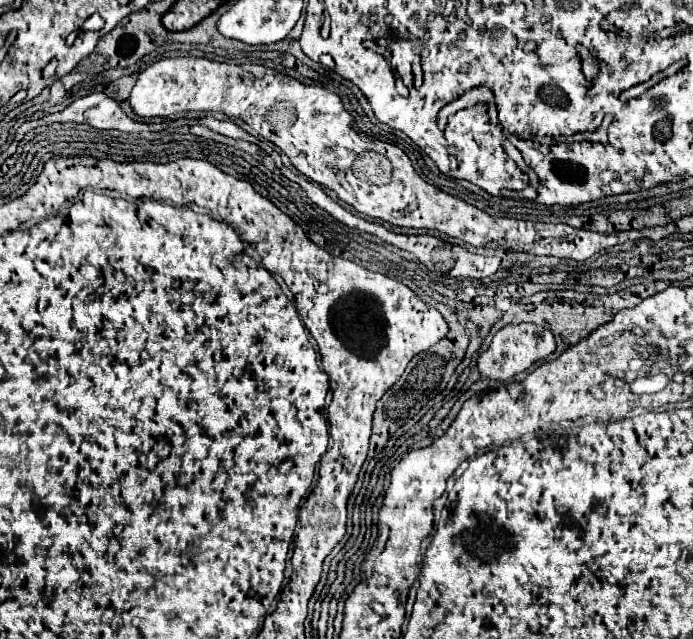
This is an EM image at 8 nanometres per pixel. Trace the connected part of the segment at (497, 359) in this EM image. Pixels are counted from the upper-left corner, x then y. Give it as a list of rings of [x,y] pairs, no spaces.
[[[521,323],[521,325],[507,325],[501,331],[497,331],[493,335],[493,341],[489,345],[487,351],[483,351],[477,359],[477,369],[483,377],[487,379],[497,379],[497,381],[507,381],[511,377],[515,377],[517,373],[529,369],[535,361],[545,359],[547,355],[551,355],[557,347],[555,335],[551,331],[547,331],[545,327],[533,325],[533,323]]]

